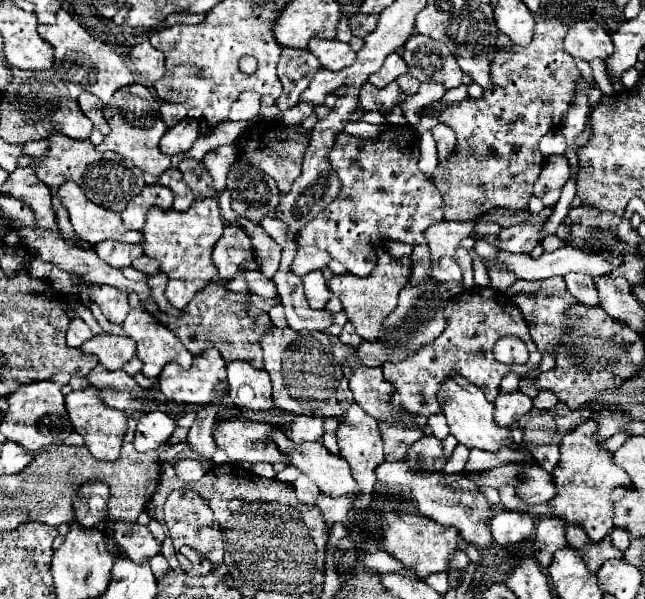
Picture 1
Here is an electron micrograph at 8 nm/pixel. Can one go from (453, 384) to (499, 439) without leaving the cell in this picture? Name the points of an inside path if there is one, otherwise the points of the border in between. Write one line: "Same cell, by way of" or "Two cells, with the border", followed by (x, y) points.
Same cell, by way of (471, 415)

